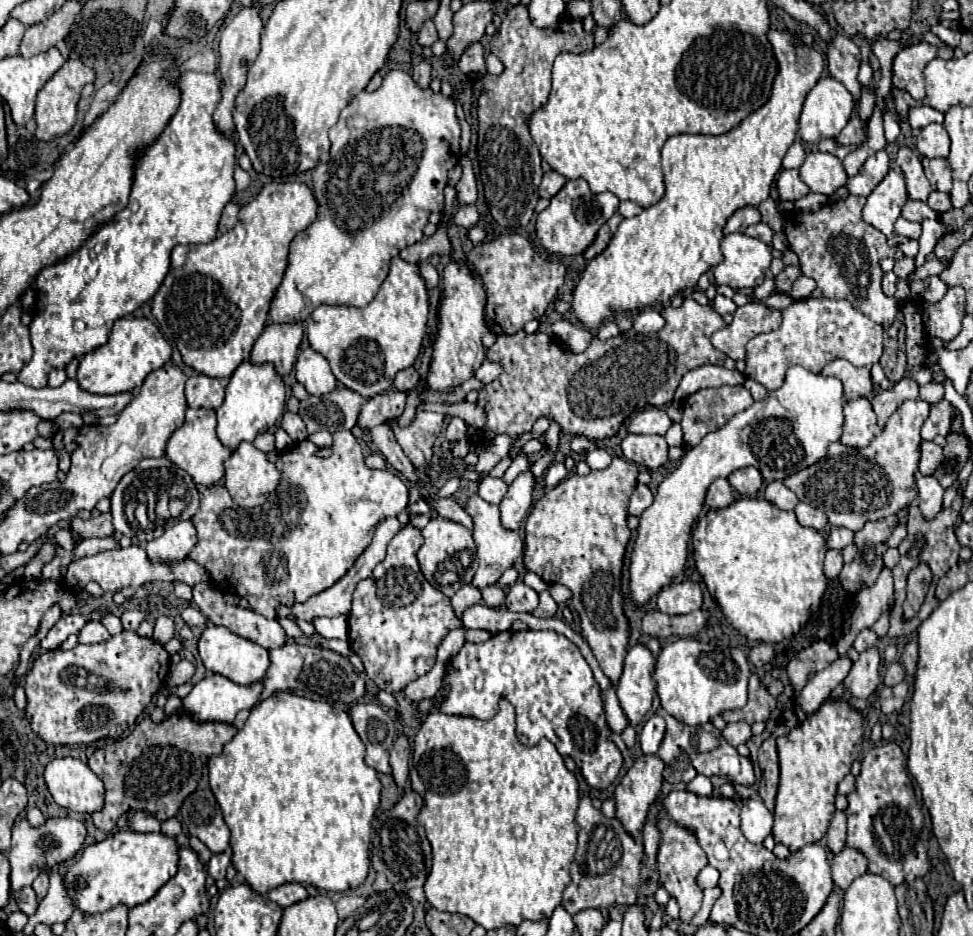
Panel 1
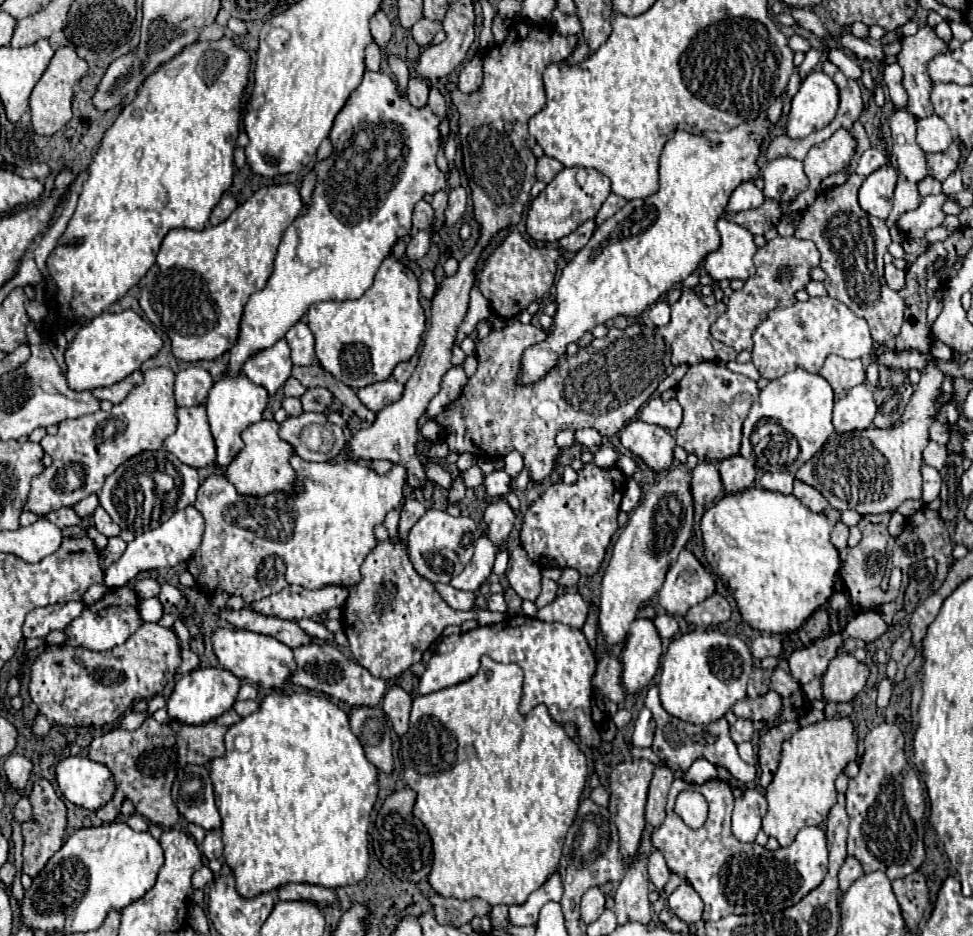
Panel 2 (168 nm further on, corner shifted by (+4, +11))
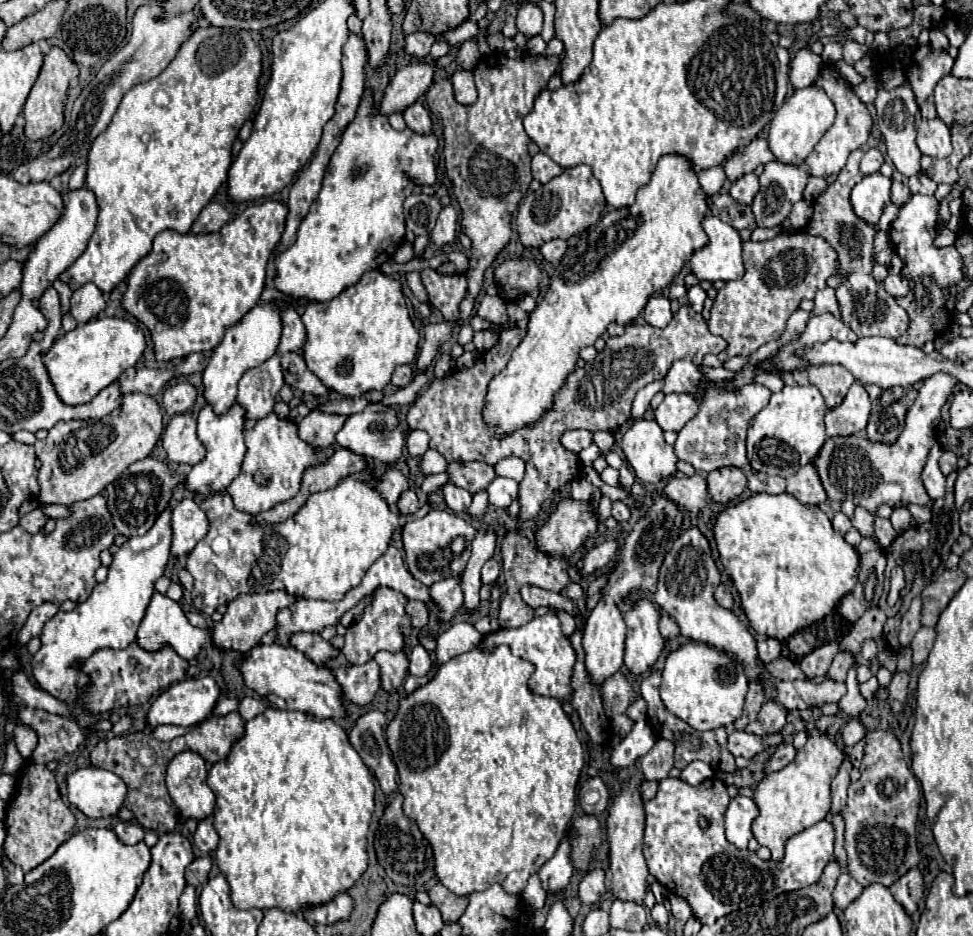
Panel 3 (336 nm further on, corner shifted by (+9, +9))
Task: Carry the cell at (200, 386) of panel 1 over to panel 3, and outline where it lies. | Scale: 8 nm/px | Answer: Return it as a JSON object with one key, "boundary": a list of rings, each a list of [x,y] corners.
{"boundary":[[[183,381],[183,383],[167,387],[167,391],[163,393],[163,399],[161,399],[161,407],[167,411],[167,415],[173,417],[173,415],[189,411],[195,405],[195,399],[197,399],[195,385]]]}

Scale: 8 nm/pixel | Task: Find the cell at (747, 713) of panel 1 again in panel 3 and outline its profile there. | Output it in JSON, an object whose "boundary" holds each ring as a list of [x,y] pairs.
{"boundary":[[[769,699],[769,701],[761,707],[757,719],[751,721],[751,723],[745,727],[745,731],[755,733],[755,735],[779,733],[779,731],[783,729],[783,725],[785,725],[785,715],[787,715],[785,709],[783,709],[779,703],[775,703],[773,699]]]}

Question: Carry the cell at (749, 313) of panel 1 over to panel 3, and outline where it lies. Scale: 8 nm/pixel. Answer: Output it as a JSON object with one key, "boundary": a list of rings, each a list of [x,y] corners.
{"boundary":[[[805,231],[781,233],[761,243],[743,243],[745,275],[719,289],[711,309],[709,331],[727,341],[729,357],[751,355],[761,345],[777,341],[791,313],[799,309],[801,299],[813,299],[815,293],[825,287],[827,277],[835,273],[835,257],[827,241]]]}

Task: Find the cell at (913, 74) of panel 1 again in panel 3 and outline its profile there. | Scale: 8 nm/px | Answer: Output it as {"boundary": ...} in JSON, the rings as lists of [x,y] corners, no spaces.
{"boundary":[[[919,45],[913,53],[913,63],[907,69],[907,85],[913,89],[921,115],[925,119],[937,117],[933,105],[933,87],[949,73],[953,59],[947,51],[935,51],[931,45]]]}

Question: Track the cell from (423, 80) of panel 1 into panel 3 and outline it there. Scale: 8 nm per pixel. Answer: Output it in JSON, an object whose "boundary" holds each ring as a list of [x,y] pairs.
{"boundary":[[[421,101],[409,105],[403,111],[403,117],[405,117],[405,123],[409,129],[413,129],[417,133],[429,133],[431,131],[431,115],[429,115],[429,109]]]}

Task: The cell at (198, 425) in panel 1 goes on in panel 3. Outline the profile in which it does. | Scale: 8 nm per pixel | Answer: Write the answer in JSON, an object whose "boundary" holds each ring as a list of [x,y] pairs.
{"boundary":[[[175,415],[163,433],[163,449],[167,451],[167,461],[177,465],[197,465],[205,459],[205,447],[197,437],[197,423],[191,415]]]}

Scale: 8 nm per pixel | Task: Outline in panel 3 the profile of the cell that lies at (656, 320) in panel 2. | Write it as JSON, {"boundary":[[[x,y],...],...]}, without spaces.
{"boundary":[[[663,295],[651,297],[649,303],[645,305],[643,319],[645,319],[651,327],[665,327],[665,325],[673,319],[671,309],[669,309],[669,299],[663,297]]]}

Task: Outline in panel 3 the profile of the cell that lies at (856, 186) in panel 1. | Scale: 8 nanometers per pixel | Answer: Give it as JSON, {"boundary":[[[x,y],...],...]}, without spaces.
{"boundary":[[[869,149],[869,151],[865,153],[865,157],[861,159],[861,173],[863,173],[863,175],[877,173],[881,165],[883,165],[883,155],[881,155],[877,149]]]}

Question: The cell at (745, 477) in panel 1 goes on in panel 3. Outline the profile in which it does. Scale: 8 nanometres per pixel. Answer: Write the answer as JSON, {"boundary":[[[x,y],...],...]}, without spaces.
{"boundary":[[[721,467],[707,475],[707,487],[713,501],[729,503],[745,491],[747,477],[739,467]]]}

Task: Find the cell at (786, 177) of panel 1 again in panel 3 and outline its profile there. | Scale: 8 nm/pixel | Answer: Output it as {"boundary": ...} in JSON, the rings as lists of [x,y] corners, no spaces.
{"boundary":[[[771,161],[765,165],[759,175],[759,193],[751,205],[759,227],[775,227],[781,225],[791,205],[803,199],[803,191],[807,185],[809,173],[801,165]]]}

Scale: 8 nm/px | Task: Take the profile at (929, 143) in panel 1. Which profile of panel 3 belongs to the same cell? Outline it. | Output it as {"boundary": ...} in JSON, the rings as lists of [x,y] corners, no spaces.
{"boundary":[[[923,119],[917,127],[917,147],[923,155],[943,159],[951,153],[951,133],[941,119]]]}

